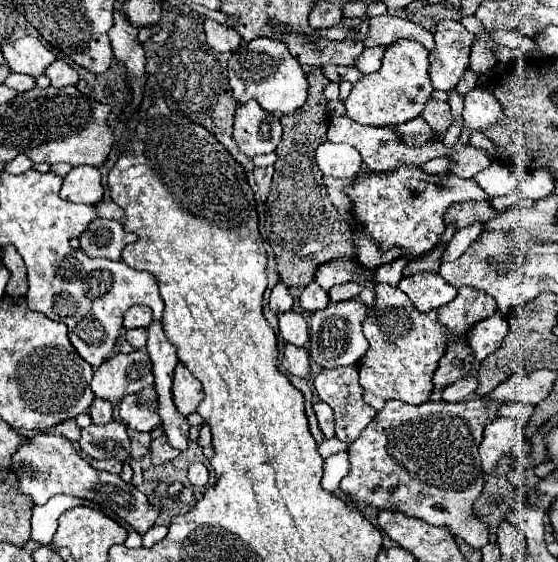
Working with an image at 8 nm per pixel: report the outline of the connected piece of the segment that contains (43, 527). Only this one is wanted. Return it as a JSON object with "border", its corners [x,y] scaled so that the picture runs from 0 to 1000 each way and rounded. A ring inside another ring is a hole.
{"border":[[[97,881],[86,895],[79,899],[61,899],[61,916],[57,916],[57,959],[86,970],[100,948],[100,927],[104,920],[136,899],[158,899],[168,902],[165,891],[129,884],[129,881]]]}

